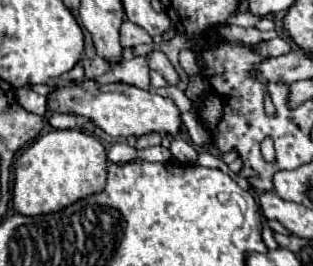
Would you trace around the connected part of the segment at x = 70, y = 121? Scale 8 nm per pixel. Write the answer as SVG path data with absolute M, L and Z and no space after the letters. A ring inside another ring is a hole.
M54 113L49 117L48 122L55 129L72 129L77 126L78 118L74 114Z

